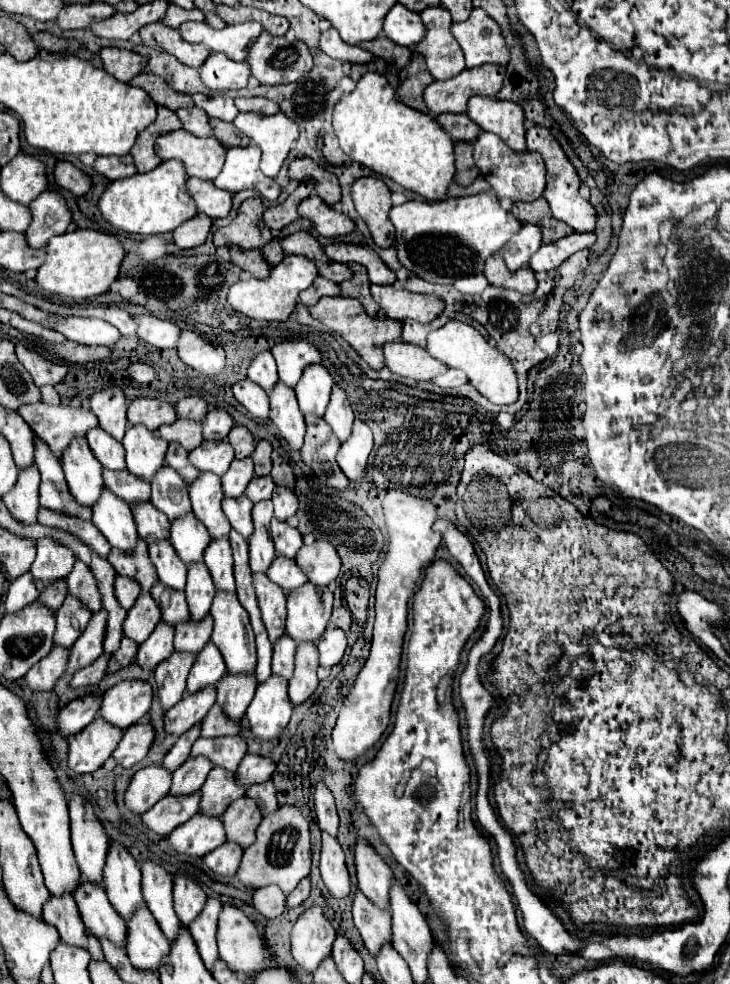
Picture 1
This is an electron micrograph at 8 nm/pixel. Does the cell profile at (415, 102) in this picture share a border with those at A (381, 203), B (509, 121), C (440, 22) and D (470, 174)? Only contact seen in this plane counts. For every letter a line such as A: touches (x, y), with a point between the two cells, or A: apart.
A: apart
B: apart
C: touches (425, 64)
D: apart

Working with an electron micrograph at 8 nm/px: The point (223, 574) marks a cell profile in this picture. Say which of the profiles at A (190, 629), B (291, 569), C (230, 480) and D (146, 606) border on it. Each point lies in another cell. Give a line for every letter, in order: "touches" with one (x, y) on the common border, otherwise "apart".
A: apart
B: apart
C: apart
D: apart

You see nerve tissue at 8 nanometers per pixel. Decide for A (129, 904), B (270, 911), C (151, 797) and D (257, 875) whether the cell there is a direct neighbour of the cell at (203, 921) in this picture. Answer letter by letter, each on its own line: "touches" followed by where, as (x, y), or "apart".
A: apart
B: apart
C: apart
D: apart

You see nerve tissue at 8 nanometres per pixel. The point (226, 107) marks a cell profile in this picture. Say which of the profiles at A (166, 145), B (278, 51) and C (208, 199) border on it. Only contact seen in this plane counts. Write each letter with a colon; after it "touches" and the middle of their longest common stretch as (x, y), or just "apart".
A: apart
B: apart
C: apart

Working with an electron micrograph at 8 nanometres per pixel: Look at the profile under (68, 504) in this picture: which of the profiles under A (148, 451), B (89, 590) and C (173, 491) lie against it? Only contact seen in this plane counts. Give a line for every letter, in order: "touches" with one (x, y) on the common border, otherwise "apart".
A: apart
B: apart
C: apart

